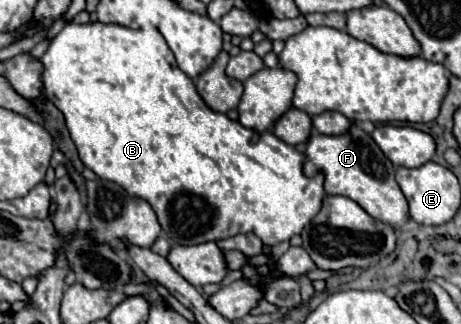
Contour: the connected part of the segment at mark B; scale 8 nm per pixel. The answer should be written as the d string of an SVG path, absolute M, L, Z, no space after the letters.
M96 22L96 24L66 24L64 30L54 36L50 48L46 50L46 54L40 60L44 64L42 80L44 80L46 96L64 114L70 136L72 136L76 148L78 148L78 154L80 154L82 162L86 164L86 168L90 168L94 174L98 174L104 180L120 184L122 188L126 188L126 192L130 196L146 200L152 206L152 210L156 212L158 222L160 222L162 230L170 236L172 244L188 246L188 244L218 242L218 240L224 240L224 238L230 238L230 236L236 236L236 234L254 232L264 244L276 246L284 240L290 240L294 234L300 234L302 228L320 210L322 198L324 198L324 176L316 174L312 178L306 178L302 174L304 154L298 152L296 146L290 146L290 144L282 142L272 132L258 134L256 142L254 142L254 130L242 126L238 120L230 120L226 114L220 114L220 112L214 112L212 108L208 108L208 104L196 92L194 82L178 68L172 50L168 48L166 40L160 36L158 30L144 32L144 30L132 30L132 28L126 28L126 26L102 24L102 22Z

